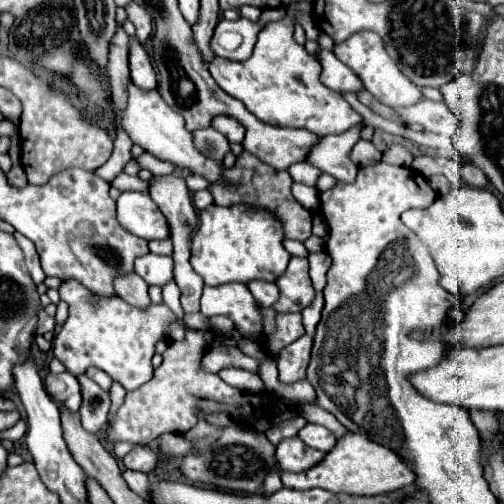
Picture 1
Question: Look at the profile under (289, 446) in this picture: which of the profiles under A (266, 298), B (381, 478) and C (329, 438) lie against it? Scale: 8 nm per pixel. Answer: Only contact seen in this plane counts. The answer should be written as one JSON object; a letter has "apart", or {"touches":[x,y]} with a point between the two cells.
{"A":"apart","B":{"touches":[302,470]},"C":{"touches":[310,446]}}

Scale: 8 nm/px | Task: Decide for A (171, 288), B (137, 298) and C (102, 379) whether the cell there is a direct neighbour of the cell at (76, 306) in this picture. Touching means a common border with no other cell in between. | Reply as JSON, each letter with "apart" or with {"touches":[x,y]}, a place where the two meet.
{"A":{"touches":[170,309]},"B":{"touches":[131,304]},"C":{"touches":[101,370]}}

